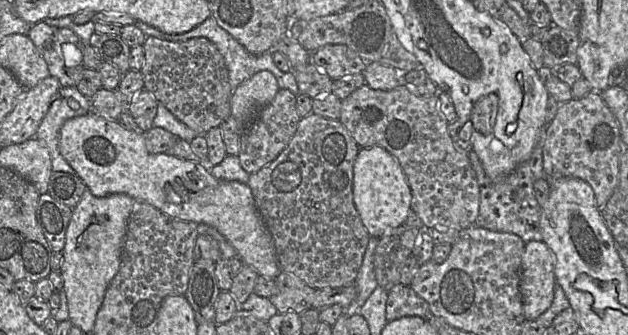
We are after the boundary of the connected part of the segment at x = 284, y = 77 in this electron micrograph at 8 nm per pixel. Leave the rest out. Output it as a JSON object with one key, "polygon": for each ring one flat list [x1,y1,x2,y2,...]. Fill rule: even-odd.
{"polygon":[[212,16,207,18,202,24,198,25,191,31,183,34,165,34,160,30,152,26,149,26,141,21,137,21,135,24,132,24,132,25,137,26,145,34,146,37,156,37,162,40,172,41,172,42,184,42,193,38,207,38,208,40,213,42,225,60,225,64,228,70,230,84,232,86,233,93,235,89,238,86,240,86,241,83,251,78,254,74,260,71,269,71,277,79,280,89,288,89,294,95,296,95,296,97,297,95,299,95,299,89,298,89,298,85,297,85,294,73,292,71,282,72,275,65,273,60,274,52,267,51,260,55,253,55,249,53,246,50,246,48,242,44,240,44,232,35,230,35,226,30,220,27,217,21,215,20,215,18,213,18]]}

